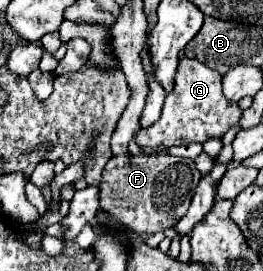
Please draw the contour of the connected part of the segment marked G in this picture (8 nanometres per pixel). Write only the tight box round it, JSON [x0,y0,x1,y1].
[136,58,242,146]

